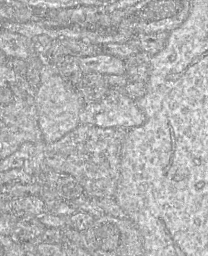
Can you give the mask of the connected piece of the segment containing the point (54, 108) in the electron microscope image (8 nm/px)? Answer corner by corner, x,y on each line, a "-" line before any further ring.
44,62
40,85
35,92
38,123
46,144
54,143
80,125
80,114
84,108
83,99
73,84
60,75
55,65

